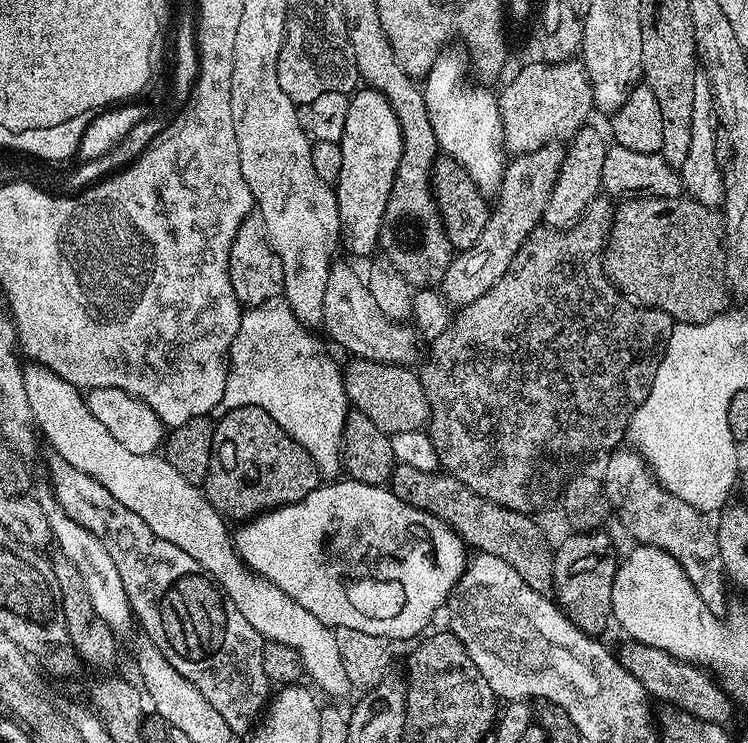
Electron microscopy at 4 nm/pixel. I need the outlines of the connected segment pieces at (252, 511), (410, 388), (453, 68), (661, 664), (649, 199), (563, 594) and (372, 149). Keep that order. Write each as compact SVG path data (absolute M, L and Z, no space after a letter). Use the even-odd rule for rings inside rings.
M242 406L223 413L219 419L215 421L206 495L221 516L247 522L273 508L304 500L306 494L320 487L322 477L314 458L266 410Z
M361 358L349 359L347 368L343 369L344 389L348 395L349 405L355 411L366 414L378 430L386 433L419 432L427 425L430 406L426 390L419 375L411 367L402 364L383 364L374 360Z
M450 52L443 53L439 59L436 60L434 66L428 72L428 75L425 76L422 91L424 94L424 101L426 102L427 113L430 116L430 124L434 129L434 134L436 138L437 147L447 156L453 160L458 161L463 168L470 174L471 178L474 179L475 184L478 186L480 192L487 196L495 195L499 189L501 184L501 178L504 177L504 170L506 167L506 150L504 148L504 131L501 126L501 114L500 114L500 105L499 99L492 93L492 95L476 86L470 86L468 84L464 84L464 64L466 68L466 62L464 62L460 55L458 54L450 54Z
M633 640L624 643L625 646L618 650L620 664L642 682L643 688L651 697L670 702L672 704L669 705L692 713L700 720L723 725L729 723L732 716L732 702L727 696L729 693L707 669L674 658L668 651L658 650L657 647L646 646Z
M646 196L634 200L625 200L619 205L620 209L612 212L612 230L608 233L608 246L604 249L604 271L608 273L612 283L619 292L624 293L630 300L646 308L657 308L672 316L673 321L681 324L701 324L710 322L710 318L720 315L729 307L728 296L730 289L726 270L724 269L724 217L717 209L702 206L698 201L679 196Z
M568 534L568 537L554 548L554 592L558 603L568 620L574 622L578 630L593 638L603 637L608 623L613 623L612 599L618 567L611 538L600 535L604 534Z
M364 86L351 93L346 130L339 142L342 170L334 185L343 243L356 256L371 257L380 248L382 220L404 149L400 119L392 104L378 90ZM372 252L372 253L371 253Z

